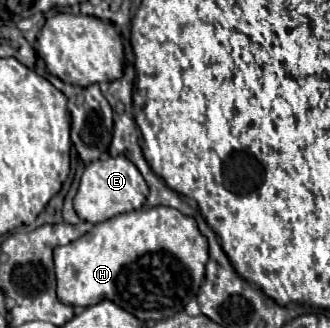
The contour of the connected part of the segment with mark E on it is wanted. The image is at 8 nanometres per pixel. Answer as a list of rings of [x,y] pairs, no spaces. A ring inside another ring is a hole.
[[[108,156],[96,162],[90,162],[86,166],[80,180],[78,194],[74,198],[74,210],[82,220],[98,224],[112,216],[142,208],[142,204],[146,202],[146,196],[148,196],[148,186],[142,174],[138,172],[138,168],[126,156],[116,156],[116,158]]]

